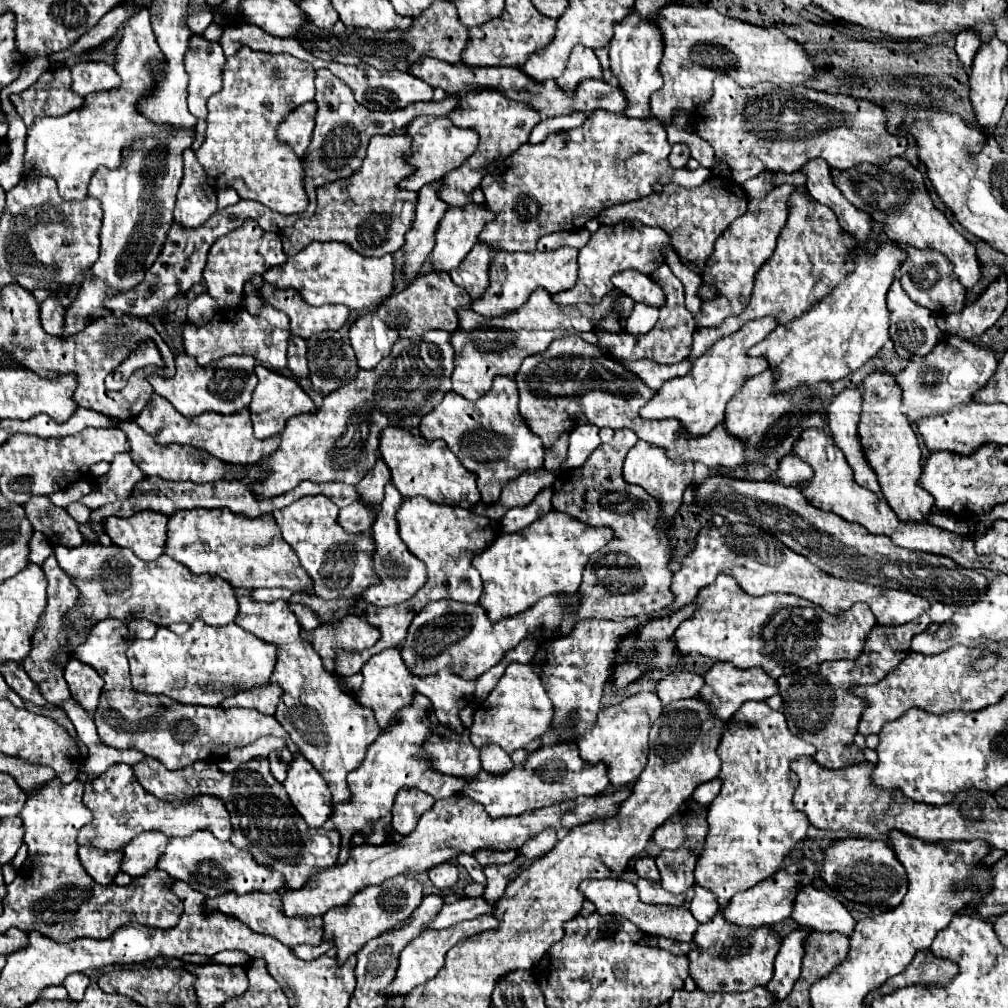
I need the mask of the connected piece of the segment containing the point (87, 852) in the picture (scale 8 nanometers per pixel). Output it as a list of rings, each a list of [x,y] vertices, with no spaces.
[[[79,848],[79,860],[81,866],[87,870],[87,874],[97,880],[99,884],[111,884],[113,876],[121,870],[123,852],[121,850],[97,850],[97,848]]]

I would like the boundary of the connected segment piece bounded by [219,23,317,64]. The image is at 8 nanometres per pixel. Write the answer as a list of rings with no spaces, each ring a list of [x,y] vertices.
[[[248,23],[227,26],[219,44],[223,46],[225,54],[231,54],[241,46],[249,46],[252,50],[261,52],[287,52],[311,64],[315,64],[317,60],[301,44],[297,44],[297,38],[275,38],[267,34],[263,28]]]

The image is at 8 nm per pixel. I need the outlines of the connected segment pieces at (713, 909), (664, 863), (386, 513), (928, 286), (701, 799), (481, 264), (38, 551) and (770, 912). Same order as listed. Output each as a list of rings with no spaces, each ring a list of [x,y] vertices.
[[[695,884],[693,886],[693,900],[689,902],[689,910],[699,922],[709,922],[719,912],[719,902],[717,902],[715,894],[711,894],[709,890]]]
[[[679,848],[679,850],[663,850],[657,856],[657,868],[661,872],[661,886],[673,894],[687,892],[693,884],[693,870],[697,862],[697,852],[691,848]]]
[[[385,486],[385,498],[381,502],[381,510],[378,509],[377,516],[372,528],[372,537],[377,546],[377,554],[373,558],[375,562],[375,570],[377,576],[381,578],[381,586],[369,586],[369,590],[365,590],[363,598],[375,606],[393,606],[399,602],[405,602],[407,598],[411,598],[419,586],[425,582],[427,574],[425,574],[425,566],[423,562],[419,562],[405,546],[405,542],[399,536],[399,524],[397,524],[397,510],[401,508],[401,502],[405,498],[399,494],[399,490],[395,486]]]
[[[905,248],[909,252],[907,260],[901,264],[901,286],[909,294],[909,298],[935,312],[937,316],[945,316],[951,312],[957,312],[965,306],[965,294],[967,290],[961,286],[957,274],[953,274],[951,262],[937,250],[919,250],[919,248]]]
[[[713,780],[713,782],[705,782],[705,786],[699,786],[695,792],[693,792],[693,800],[701,806],[709,806],[713,802],[713,798],[719,794],[719,780]]]
[[[479,242],[473,246],[473,250],[467,254],[467,258],[449,272],[453,282],[463,286],[471,294],[471,304],[489,286],[489,264],[491,264],[495,252],[497,252],[495,248],[487,246],[485,242]]]
[[[35,532],[33,538],[31,538],[31,554],[29,554],[29,560],[35,562],[37,566],[41,566],[51,554],[53,554],[51,542],[41,532]]]
[[[801,858],[795,864],[789,864],[781,870],[777,870],[777,874],[773,874],[773,878],[759,882],[757,886],[735,894],[729,908],[723,910],[725,920],[733,922],[733,924],[741,924],[741,926],[763,926],[763,924],[777,924],[783,922],[785,918],[791,916],[793,912],[793,902],[795,896],[809,884],[813,884],[813,878],[817,874],[817,862],[809,860],[809,858]]]

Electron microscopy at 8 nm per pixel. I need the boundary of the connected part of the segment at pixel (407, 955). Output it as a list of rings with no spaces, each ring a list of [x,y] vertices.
[[[483,914],[483,916],[477,916],[473,920],[463,920],[451,928],[445,928],[445,930],[425,930],[425,934],[421,934],[421,938],[415,938],[409,946],[405,946],[405,950],[401,952],[401,958],[399,958],[399,968],[397,968],[397,978],[393,980],[393,984],[385,990],[385,994],[393,994],[393,988],[399,986],[401,990],[395,990],[395,992],[411,992],[415,986],[419,986],[421,982],[433,978],[437,974],[437,970],[443,966],[443,958],[447,954],[447,950],[459,942],[461,938],[469,938],[473,934],[479,934],[479,932],[485,932],[485,930],[491,930],[491,928],[497,928],[499,922],[497,918],[493,918],[493,914]]]

